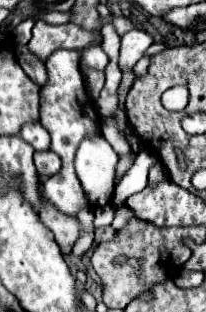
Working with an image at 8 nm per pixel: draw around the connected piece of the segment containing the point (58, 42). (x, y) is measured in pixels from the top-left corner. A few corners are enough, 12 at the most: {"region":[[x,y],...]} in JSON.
{"region":[[36,21],[28,49],[40,59],[48,51],[84,49],[94,33],[74,23]]}

